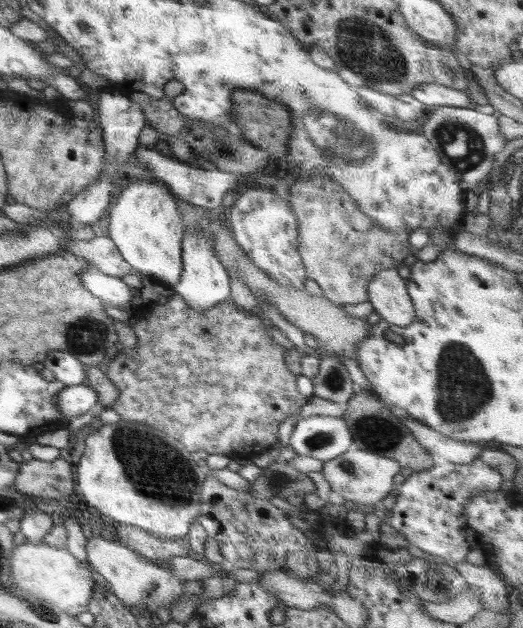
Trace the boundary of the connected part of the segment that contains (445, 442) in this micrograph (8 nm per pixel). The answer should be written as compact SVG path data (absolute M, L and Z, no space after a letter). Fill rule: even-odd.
M411 418L403 421L409 432L439 461L467 464L477 459L482 451L479 444L457 442L420 421Z

